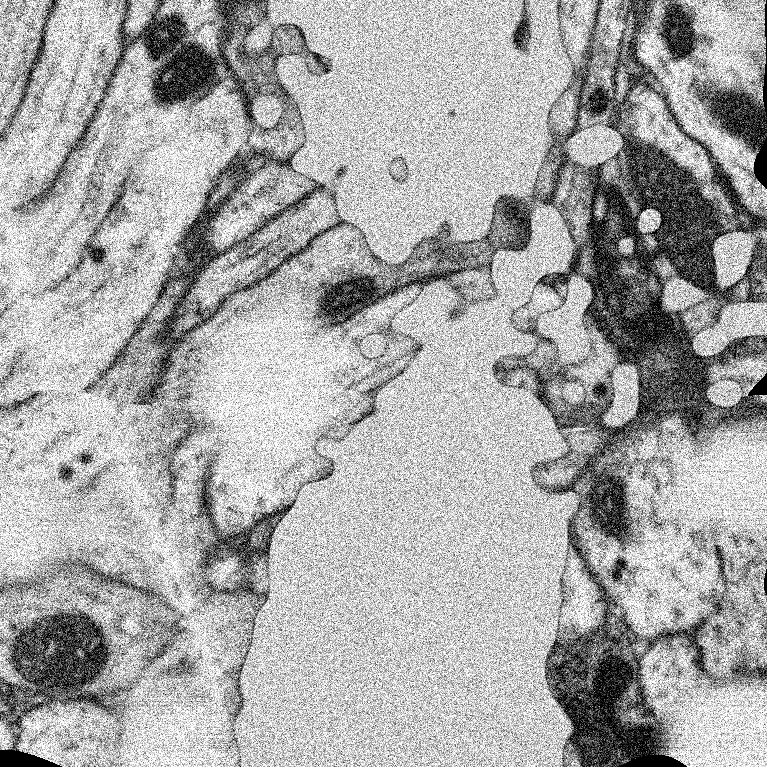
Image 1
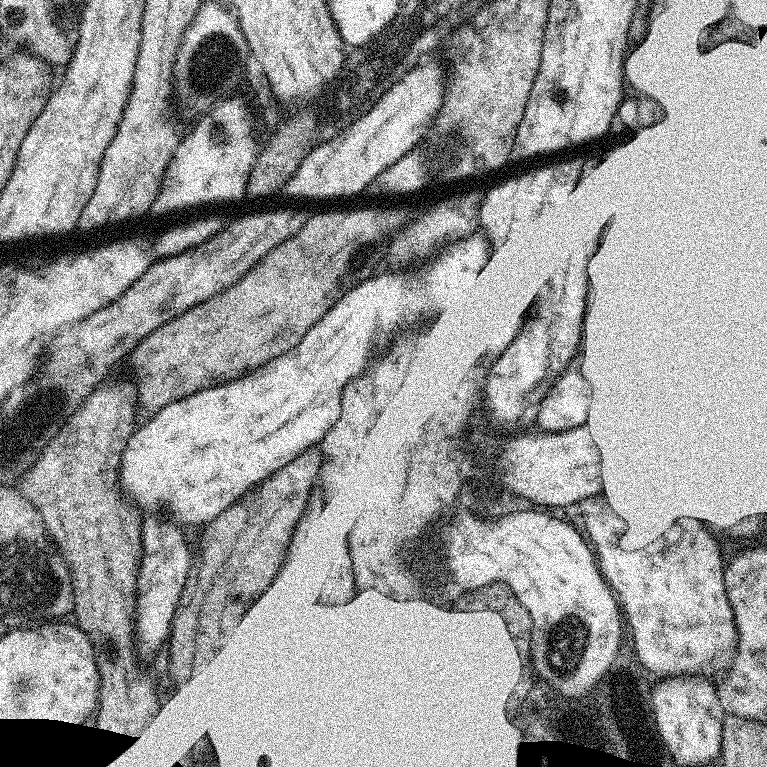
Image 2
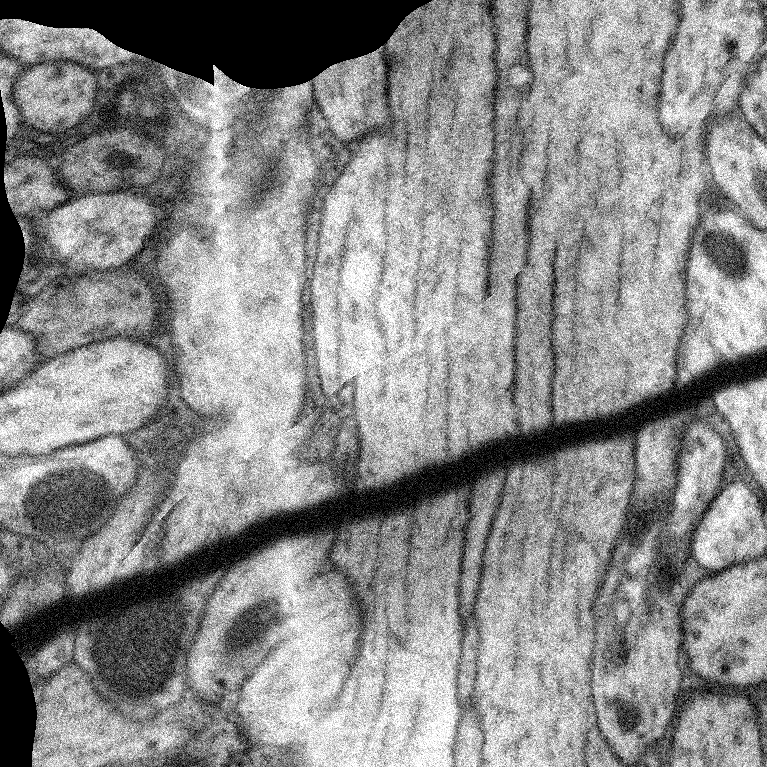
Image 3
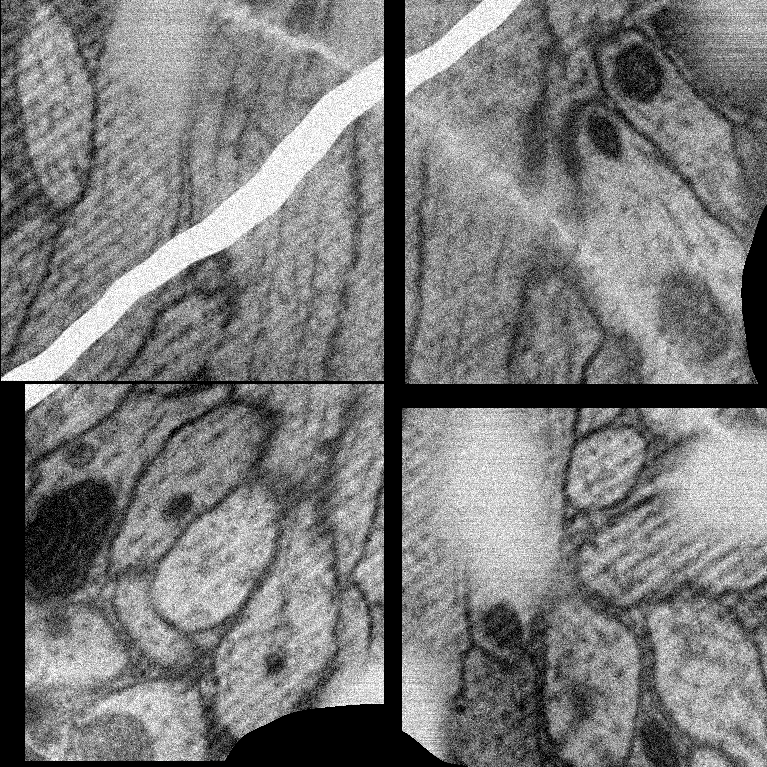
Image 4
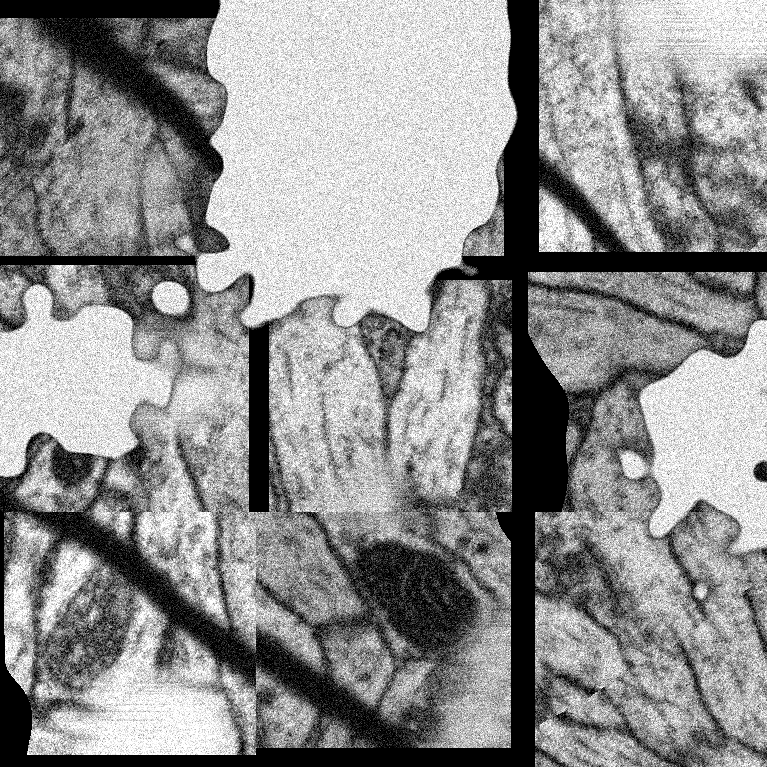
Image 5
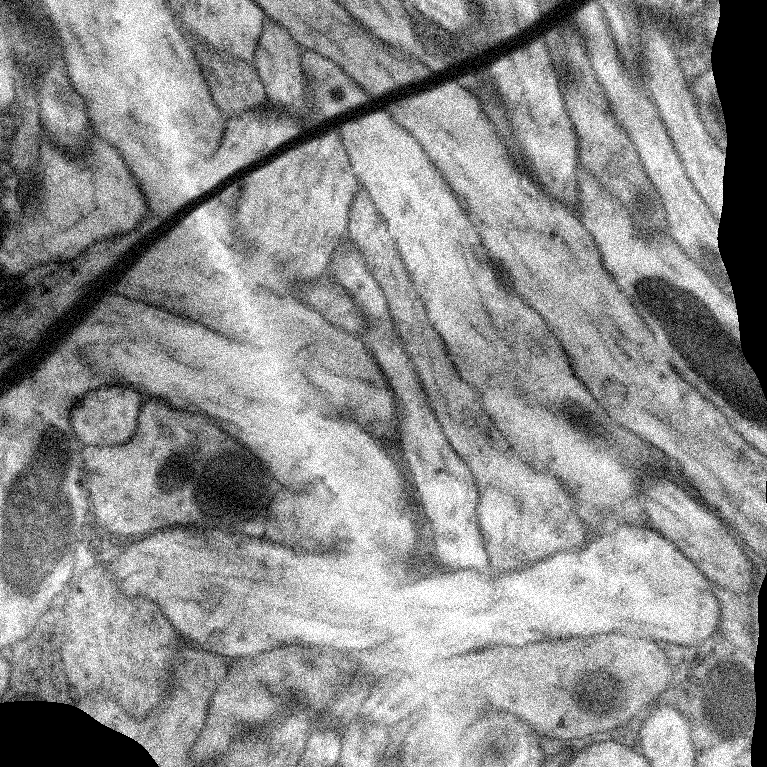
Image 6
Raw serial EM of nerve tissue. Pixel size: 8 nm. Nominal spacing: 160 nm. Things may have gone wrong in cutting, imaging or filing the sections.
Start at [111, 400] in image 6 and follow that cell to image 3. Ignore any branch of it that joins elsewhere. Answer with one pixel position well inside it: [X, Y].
[733, 531]

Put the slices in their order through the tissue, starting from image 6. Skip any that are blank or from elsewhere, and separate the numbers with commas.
6, 1, 2, 5, 4, 3

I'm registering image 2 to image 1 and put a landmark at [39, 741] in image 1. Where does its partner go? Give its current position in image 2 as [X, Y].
[0, 679]

